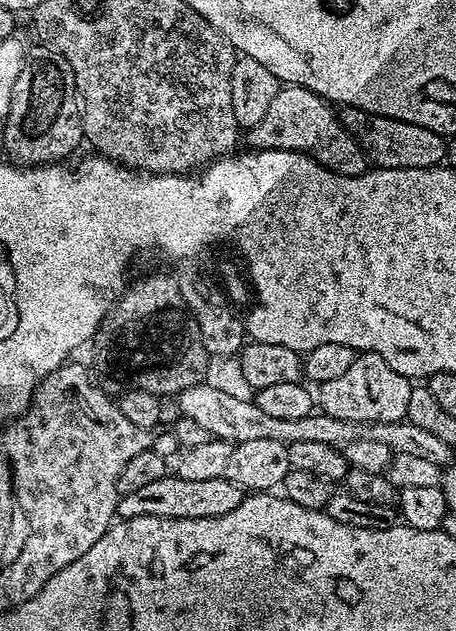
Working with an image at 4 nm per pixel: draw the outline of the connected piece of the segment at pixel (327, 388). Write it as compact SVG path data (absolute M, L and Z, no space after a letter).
M364 351L356 354L353 365L349 365L343 376L318 384L317 407L322 414L341 417L341 421L388 423L406 419L412 386L412 380L397 373L397 369L389 366L385 357L372 351Z

